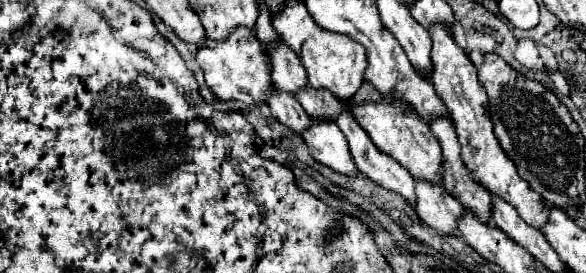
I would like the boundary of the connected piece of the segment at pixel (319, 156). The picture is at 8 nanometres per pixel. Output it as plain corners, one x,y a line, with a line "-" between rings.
314,121
304,133
304,141
314,161
348,177
358,177
358,169
352,161
348,141
334,121

